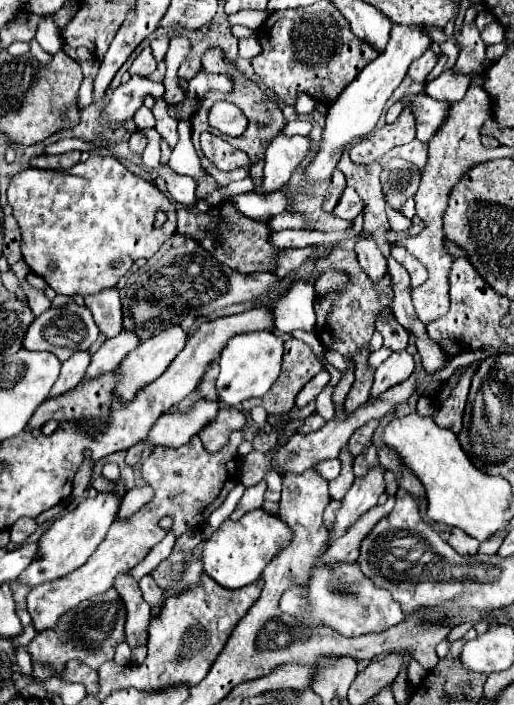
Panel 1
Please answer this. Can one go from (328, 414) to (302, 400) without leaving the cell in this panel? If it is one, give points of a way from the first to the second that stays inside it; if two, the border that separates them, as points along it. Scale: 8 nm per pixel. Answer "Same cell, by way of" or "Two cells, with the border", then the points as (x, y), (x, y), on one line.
Two cells, with the border (316, 399), (317, 396), (323, 390), (323, 388), (325, 388), (325, 386), (331, 380), (330, 373), (327, 370), (324, 370)

